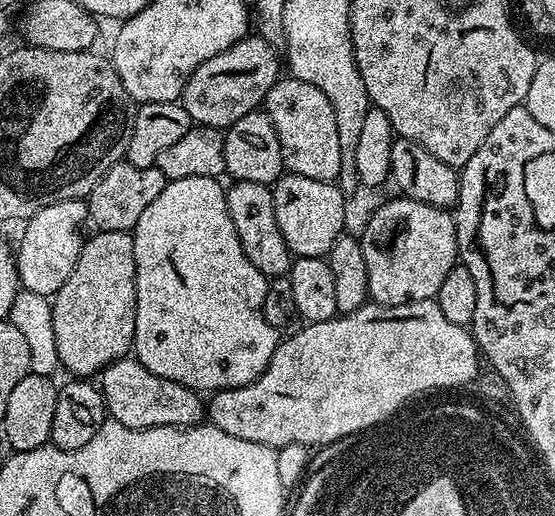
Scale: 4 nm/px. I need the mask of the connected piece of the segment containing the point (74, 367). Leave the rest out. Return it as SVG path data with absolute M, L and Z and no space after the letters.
M99 231L80 246L78 263L70 271L70 279L51 298L54 315L54 344L58 347L60 368L76 379L92 379L104 372L105 367L122 360L133 352L134 319L136 318L136 264L134 239L131 232Z

